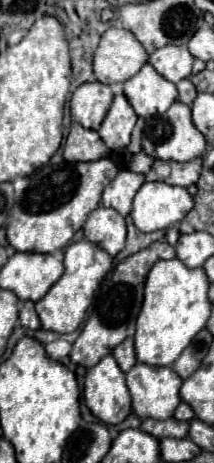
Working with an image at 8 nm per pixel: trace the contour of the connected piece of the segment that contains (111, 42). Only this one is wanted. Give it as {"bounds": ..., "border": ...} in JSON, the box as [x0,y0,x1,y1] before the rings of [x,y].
{"bounds":[94,28,148,84],"border":[[[108,28],[102,34],[102,40],[94,52],[94,74],[102,84],[116,84],[132,78],[146,62],[148,62],[148,54],[132,32],[124,28]]]}

